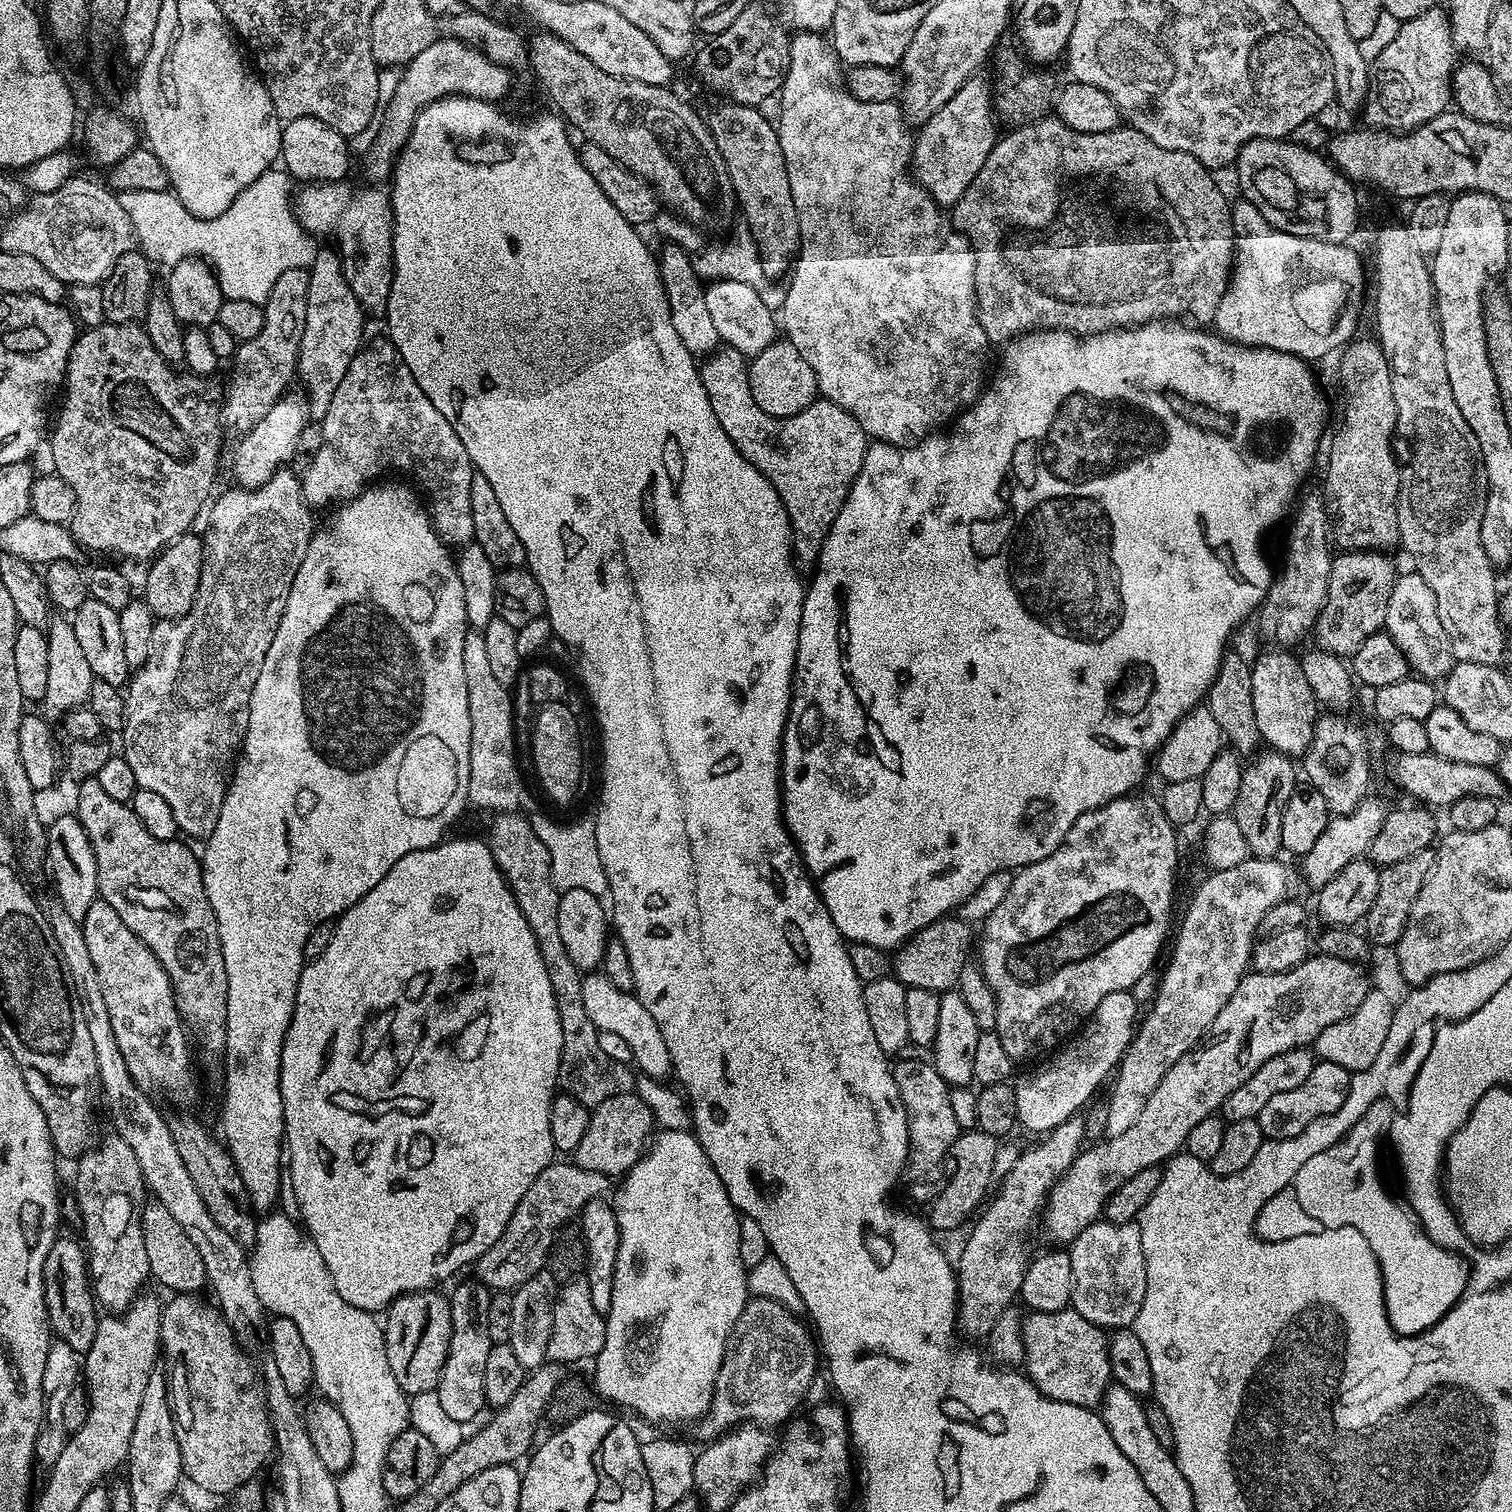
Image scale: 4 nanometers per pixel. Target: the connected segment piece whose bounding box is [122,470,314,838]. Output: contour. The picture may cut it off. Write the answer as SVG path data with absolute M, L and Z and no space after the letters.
M288 470L273 472L272 477L266 482L262 482L262 486L257 488L232 486L229 492L224 492L217 500L215 497L211 501L210 507L207 509L207 512L209 511L208 529L202 532L204 542L202 578L198 582L198 594L194 598L192 608L186 614L173 620L157 619L152 631L150 658L146 658L146 662L131 673L126 685L122 755L126 758L126 762L130 762L130 770L134 770L137 785L146 790L154 790L154 794L159 794L170 805L170 810L174 810L174 818L178 822L180 832L185 837L207 838L214 830L214 826L218 826L218 814L222 814L222 802L228 789L230 773L233 771L234 761L241 751L244 735L250 722L250 698L254 694L254 682L258 682L258 674L262 670L266 650L270 650L270 642L274 642L278 622L284 613L290 586L294 582L294 578L298 574L298 566L302 566L302 558L306 558L310 546L310 538L314 531L313 509L304 503L304 495L300 490L300 476L295 471L292 471L293 473L284 471Z

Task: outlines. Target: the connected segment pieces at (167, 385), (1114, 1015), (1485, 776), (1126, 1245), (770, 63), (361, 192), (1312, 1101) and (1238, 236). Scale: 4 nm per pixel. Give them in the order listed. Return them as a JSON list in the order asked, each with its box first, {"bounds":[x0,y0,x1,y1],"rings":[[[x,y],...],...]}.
[{"bounds":[50,323,222,556],"rings":[[[102,323],[96,328],[88,328],[77,335],[76,341],[72,343],[68,368],[64,371],[64,383],[62,385],[62,397],[64,401],[60,404],[60,413],[56,416],[56,425],[51,425],[50,441],[54,448],[55,475],[63,478],[74,490],[76,509],[70,521],[70,531],[75,537],[77,544],[92,548],[101,548],[104,552],[117,552],[120,556],[148,556],[159,553],[166,544],[177,540],[179,536],[185,535],[188,528],[196,520],[196,515],[209,503],[208,491],[216,480],[216,459],[220,456],[220,432],[222,425],[218,415],[218,396],[208,389],[209,382],[199,375],[185,374],[179,376],[177,369],[169,364],[154,348],[147,330],[139,323],[111,324]]]},{"bounds":[1015,991,1138,1134],"rings":[[[1131,991],[1106,994],[1106,998],[1098,1002],[1095,1012],[1075,1037],[1076,1044],[1065,1043],[1045,1068],[1038,1069],[1025,1080],[1015,1081],[1018,1106],[1016,1119],[1021,1129],[1029,1128],[1032,1132],[1040,1132],[1038,1134],[1053,1132],[1062,1126],[1062,1122],[1077,1115],[1103,1089],[1100,1087],[1104,1079],[1106,1084],[1132,1044],[1132,1037],[1138,1027],[1136,1011],[1138,1005]]]},{"bounds":[1392,750,1506,806],"rings":[[[1431,750],[1422,754],[1406,754],[1405,756],[1397,755],[1396,761],[1392,764],[1392,780],[1408,796],[1413,796],[1413,801],[1419,802],[1424,806],[1447,806],[1458,802],[1467,796],[1481,796],[1490,798],[1494,801],[1501,799],[1500,795],[1506,791],[1506,785],[1499,771],[1495,767],[1487,768],[1486,766],[1470,766],[1470,762],[1450,762],[1446,758],[1436,756]]]},{"bounds":[1070,1218,1146,1330],"rings":[[[1103,1218],[1086,1226],[1070,1245],[1071,1307],[1086,1322],[1115,1330],[1135,1325],[1142,1298],[1146,1298],[1146,1258],[1139,1223],[1112,1224]]]},{"bounds":[694,2,792,106],"rings":[[[749,2],[746,10],[742,10],[742,14],[738,14],[738,22],[734,22],[734,26],[722,30],[722,34],[713,36],[704,43],[701,43],[694,52],[696,76],[710,91],[717,92],[725,101],[733,104],[760,106],[763,105],[763,100],[768,100],[771,96],[773,99],[783,88],[784,76],[788,73],[788,63],[792,57],[790,32],[779,19],[771,20],[762,5]]]},{"bounds":[298,182,392,316],"rings":[[[308,182],[298,192],[298,216],[304,231],[316,236],[332,236],[340,254],[344,277],[369,316],[387,315],[392,270],[392,202],[383,187],[368,186],[352,192],[348,182],[318,184]]]},{"bounds":[1255,1060,1353,1140],"rings":[[[1321,1060],[1310,1070],[1310,1078],[1302,1082],[1302,1086],[1294,1086],[1294,1090],[1286,1090],[1270,1098],[1262,1114],[1258,1114],[1255,1120],[1260,1124],[1260,1129],[1265,1138],[1270,1140],[1285,1140],[1294,1138],[1310,1126],[1318,1118],[1326,1118],[1346,1102],[1346,1094],[1350,1094],[1350,1082],[1353,1073],[1348,1072],[1338,1062],[1326,1062]]]},{"bounds":[1214,198,1364,362],"rings":[[[1243,198],[1237,199],[1230,208],[1232,216],[1232,237],[1236,239],[1234,249],[1234,263],[1232,266],[1232,279],[1228,282],[1228,289],[1218,302],[1216,319],[1214,321],[1214,331],[1217,336],[1224,337],[1225,340],[1241,345],[1245,348],[1269,348],[1275,352],[1285,352],[1291,356],[1297,356],[1298,359],[1305,362],[1320,360],[1323,356],[1328,356],[1332,351],[1343,349],[1345,345],[1353,339],[1356,330],[1356,323],[1360,320],[1360,307],[1364,304],[1364,264],[1360,261],[1360,256],[1352,248],[1347,248],[1347,243],[1336,242],[1332,244],[1331,239],[1316,240],[1312,236],[1295,236],[1289,232],[1283,232],[1282,229],[1274,227],[1263,214],[1257,210],[1250,201]]]}]

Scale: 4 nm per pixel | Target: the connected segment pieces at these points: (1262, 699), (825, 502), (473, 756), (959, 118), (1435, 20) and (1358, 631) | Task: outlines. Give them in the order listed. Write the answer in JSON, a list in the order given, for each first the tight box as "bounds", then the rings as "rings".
[{"bounds":[1252,650,1318,758],"rings":[[[1268,650],[1257,658],[1252,669],[1252,697],[1254,698],[1254,722],[1258,722],[1260,739],[1273,752],[1280,752],[1289,758],[1303,757],[1310,746],[1310,738],[1314,738],[1314,726],[1318,719],[1316,696],[1310,690],[1310,682],[1306,682],[1306,674],[1302,670],[1299,659],[1288,650]]]},{"bounds":[699,346,870,566],"rings":[[[721,346],[699,365],[702,386],[706,386],[706,398],[710,398],[710,410],[718,414],[718,422],[722,422],[722,430],[726,430],[730,442],[734,442],[742,458],[753,464],[776,488],[792,527],[792,551],[795,563],[800,566],[803,564],[812,566],[820,557],[820,551],[826,542],[826,534],[830,534],[830,526],[834,526],[834,518],[838,518],[838,510],[842,510],[852,489],[854,478],[858,478],[858,470],[862,470],[870,437],[849,412],[842,410],[842,406],[823,398],[817,398],[806,410],[787,418],[766,414],[766,410],[762,410],[758,402],[754,402],[754,394],[750,394],[748,365],[749,361],[741,352]]]},{"bounds":[462,631,521,814],"rings":[[[469,631],[468,637],[464,642],[462,650],[462,662],[466,670],[466,690],[468,691],[468,701],[470,702],[470,786],[468,787],[468,802],[474,809],[485,808],[488,814],[499,814],[502,812],[514,812],[521,806],[520,804],[520,768],[516,765],[516,740],[512,737],[512,700],[508,697],[509,689],[502,682],[498,682],[498,678],[494,678],[494,674],[490,670],[490,661],[486,655],[486,642],[483,635],[479,631]]]},{"bounds":[911,74,998,210],"rings":[[[980,74],[970,77],[942,110],[919,125],[914,136],[911,175],[945,210],[955,206],[962,194],[966,194],[970,182],[974,182],[974,174],[982,170],[982,162],[986,162],[998,139],[996,120],[992,117],[994,92],[982,77]]]},{"bounds":[1362,7,1458,134],"rings":[[[1443,7],[1431,8],[1413,20],[1403,21],[1390,46],[1379,54],[1368,69],[1368,99],[1362,109],[1362,117],[1368,123],[1365,125],[1376,130],[1403,134],[1445,112],[1452,99],[1452,73],[1458,67],[1456,55],[1458,49],[1452,43],[1452,23]]]},{"bounds":[1314,550,1398,658],"rings":[[[1344,550],[1333,559],[1326,602],[1314,629],[1315,643],[1324,651],[1332,656],[1351,658],[1366,638],[1384,628],[1386,606],[1390,606],[1390,594],[1398,575],[1398,569],[1392,565],[1390,557],[1382,552]]]}]

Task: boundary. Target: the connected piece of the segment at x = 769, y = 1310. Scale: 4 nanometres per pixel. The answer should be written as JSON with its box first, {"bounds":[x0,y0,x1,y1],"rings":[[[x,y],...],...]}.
{"bounds":[695,1296,818,1442],"rings":[[[769,1296],[749,1299],[728,1336],[712,1404],[695,1425],[700,1442],[711,1442],[741,1424],[783,1425],[793,1419],[792,1411],[805,1403],[810,1382],[818,1374],[818,1344],[805,1321],[792,1316],[793,1309],[782,1307]]]}

